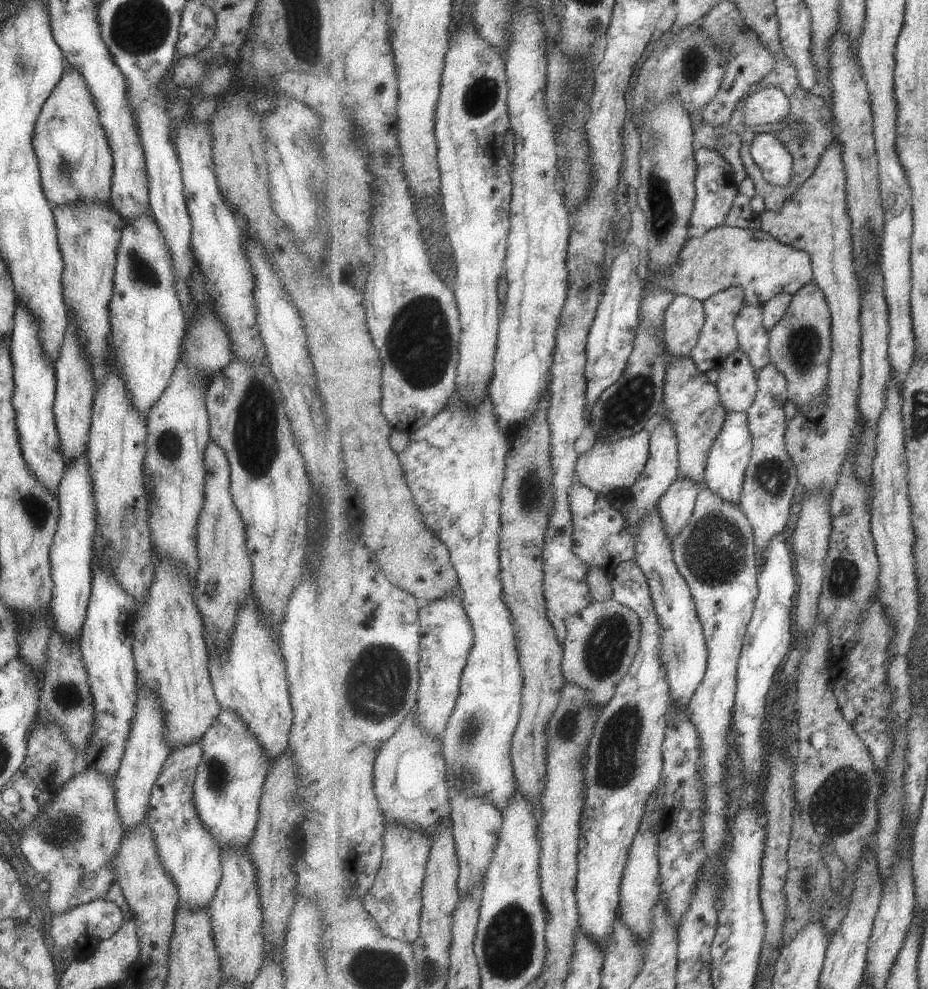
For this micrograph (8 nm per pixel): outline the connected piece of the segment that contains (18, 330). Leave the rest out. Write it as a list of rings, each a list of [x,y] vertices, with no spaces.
[[[17,300],[13,320],[14,325],[9,337],[9,354],[14,384],[11,402],[18,446],[30,474],[43,488],[56,496],[66,464],[58,447],[58,434],[52,411],[56,381],[54,366],[44,357],[37,336],[36,320],[20,306]]]

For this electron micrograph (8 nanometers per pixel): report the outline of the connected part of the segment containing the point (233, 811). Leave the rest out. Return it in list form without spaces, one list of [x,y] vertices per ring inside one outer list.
[[[220,709],[213,724],[202,734],[200,743],[202,753],[192,786],[194,811],[202,827],[218,841],[220,852],[229,846],[245,849],[257,824],[258,804],[269,760],[245,723],[227,709]]]

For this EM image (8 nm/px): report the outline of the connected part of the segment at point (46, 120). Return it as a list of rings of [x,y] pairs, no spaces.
[[[69,64],[41,105],[33,127],[31,142],[37,159],[40,185],[51,208],[60,205],[75,205],[78,201],[87,204],[108,204],[112,177],[111,151],[105,133],[99,124],[92,94],[84,78]]]

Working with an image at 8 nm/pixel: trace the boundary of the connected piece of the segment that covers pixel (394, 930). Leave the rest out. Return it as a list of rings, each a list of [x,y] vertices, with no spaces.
[[[386,822],[384,859],[373,888],[363,898],[367,912],[379,923],[385,936],[402,940],[410,945],[420,939],[421,917],[424,907],[423,890],[431,840],[420,831],[409,831],[402,825],[394,827]]]

